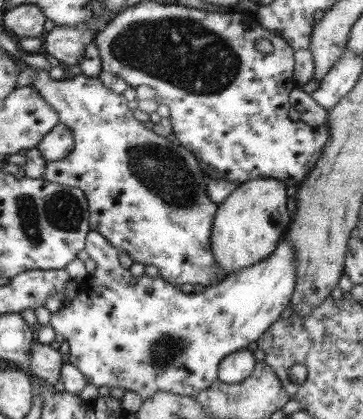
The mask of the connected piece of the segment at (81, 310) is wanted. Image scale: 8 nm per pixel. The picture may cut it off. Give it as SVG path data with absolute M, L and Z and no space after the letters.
M90 230L86 233L84 251L94 261L95 270L93 273L88 274L85 281L77 284L77 294L71 301L65 301L60 309L50 313L49 323L54 333L60 333L63 341L68 344L70 349L68 351L68 363L74 365L82 373L85 383L92 384L95 388L108 386L108 388L122 388L125 392L136 392L142 398L142 401L151 397L154 393L170 393L176 396L190 396L193 398L200 391L210 388L212 383L217 380L217 365L220 364L220 361L230 353L246 349L250 342L255 342L266 331L266 328L269 328L280 317L280 312L290 303L290 295L294 291L294 281L296 281L294 248L288 244L286 236L280 236L276 248L265 260L254 262L248 267L230 272L216 285L196 294L193 292L182 293L177 287L170 285L160 276L154 278L148 277L146 274L142 274L139 277L133 276L128 269L124 269L118 263L119 252L98 232Z

